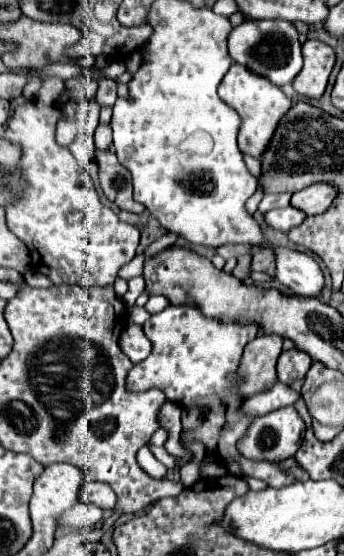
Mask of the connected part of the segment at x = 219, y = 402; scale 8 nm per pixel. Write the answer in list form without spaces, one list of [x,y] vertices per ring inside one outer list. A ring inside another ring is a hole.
[[[167,306],[163,312],[152,315],[145,322],[143,331],[151,340],[152,352],[129,371],[127,388],[131,392],[143,392],[151,386],[157,386],[165,392],[167,400],[175,404],[197,404],[203,414],[203,424],[197,430],[185,434],[185,440],[201,440],[207,448],[213,450],[219,462],[225,462],[229,458],[239,460],[245,474],[265,480],[273,488],[293,484],[295,480],[283,470],[279,470],[277,464],[247,460],[239,456],[235,448],[235,442],[245,434],[251,418],[241,414],[239,406],[243,398],[231,392],[227,374],[237,370],[245,344],[257,336],[257,326],[221,324],[203,316],[199,310],[195,310],[195,306]],[[229,410],[233,410],[233,416],[227,416]]]

